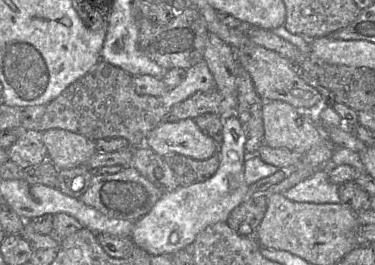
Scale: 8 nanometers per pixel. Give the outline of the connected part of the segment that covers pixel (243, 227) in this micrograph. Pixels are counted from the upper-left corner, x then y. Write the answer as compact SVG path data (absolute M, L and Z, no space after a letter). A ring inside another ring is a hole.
M250 195L235 207L226 223L238 235L257 239L258 227L267 209L266 195Z

